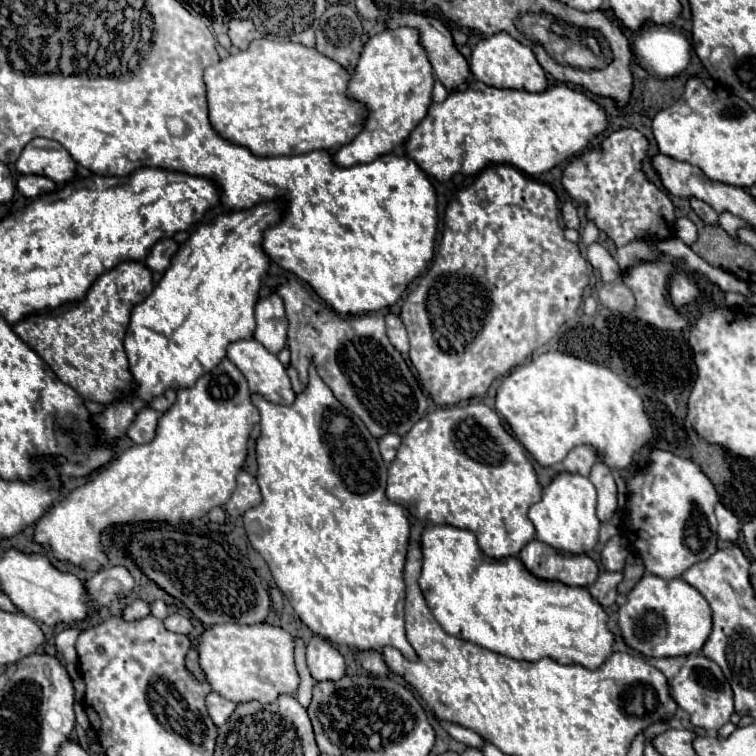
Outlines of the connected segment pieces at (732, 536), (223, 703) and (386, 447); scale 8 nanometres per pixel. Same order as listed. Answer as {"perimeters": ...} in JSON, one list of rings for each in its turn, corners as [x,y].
{"perimeters":[[[[722,503],[716,505],[716,517],[718,517],[718,537],[724,541],[736,541],[740,533],[740,521],[738,517],[728,511]]],[[[210,693],[210,695],[206,697],[206,707],[208,707],[210,719],[220,727],[220,725],[224,725],[224,723],[228,721],[228,717],[232,715],[232,711],[236,709],[236,703],[224,699],[224,697],[218,695],[218,693]]],[[[388,433],[388,435],[380,437],[380,439],[378,439],[378,443],[380,443],[380,453],[382,453],[384,463],[386,463],[386,465],[390,465],[390,463],[392,463],[392,459],[394,459],[394,455],[396,455],[396,451],[398,451],[398,447],[400,447],[400,437],[398,437],[398,435]]]]}

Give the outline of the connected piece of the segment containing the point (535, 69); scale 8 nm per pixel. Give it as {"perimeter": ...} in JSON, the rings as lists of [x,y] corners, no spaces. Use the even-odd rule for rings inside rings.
{"perimeter":[[[504,31],[478,41],[470,57],[470,71],[476,81],[498,89],[522,89],[536,93],[546,89],[546,71],[538,65],[532,49],[518,43],[512,35]]]}

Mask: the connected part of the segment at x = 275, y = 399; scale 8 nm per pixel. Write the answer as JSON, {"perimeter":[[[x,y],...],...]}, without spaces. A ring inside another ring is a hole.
{"perimeter":[[[240,339],[228,345],[228,359],[242,371],[252,393],[260,393],[272,403],[290,405],[294,391],[284,365],[256,339]]]}

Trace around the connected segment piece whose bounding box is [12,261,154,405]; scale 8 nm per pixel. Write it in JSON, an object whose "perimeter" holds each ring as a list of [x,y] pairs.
{"perimeter":[[[124,261],[112,271],[100,275],[86,297],[72,303],[60,315],[30,315],[12,325],[16,335],[28,343],[78,395],[96,403],[112,403],[132,387],[128,359],[124,351],[124,333],[136,303],[142,303],[154,289],[152,271],[140,261]]]}

